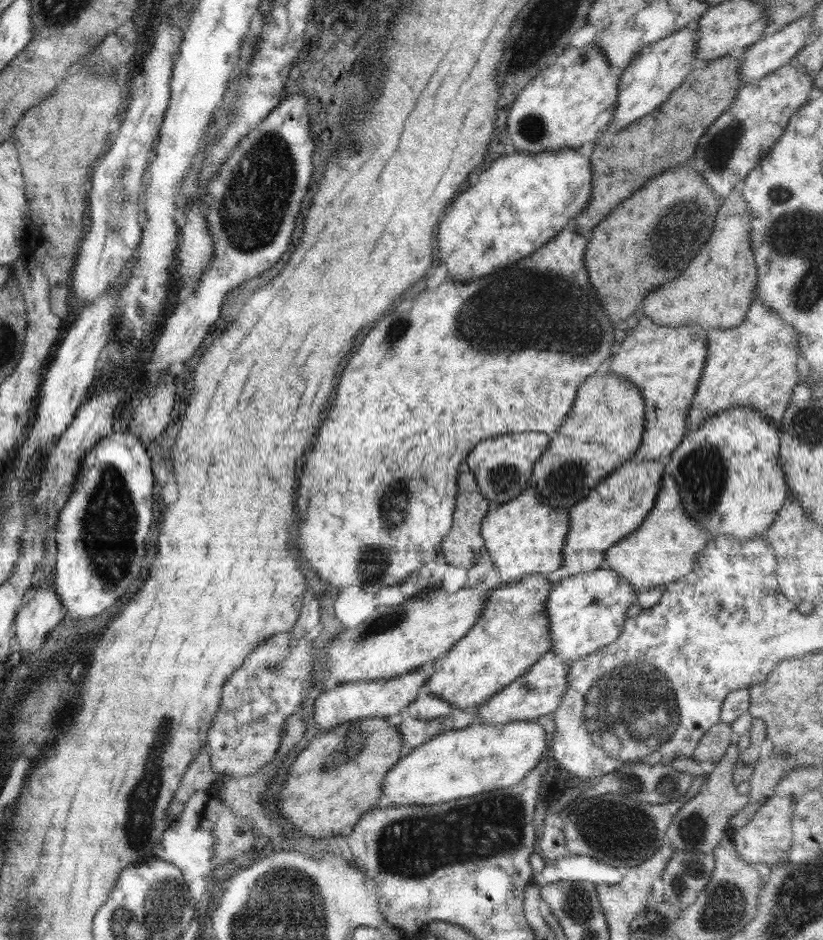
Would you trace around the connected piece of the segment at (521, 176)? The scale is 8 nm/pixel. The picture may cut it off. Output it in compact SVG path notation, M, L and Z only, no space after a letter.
M579 149L536 154L510 150L510 154L504 154L492 162L488 170L482 171L472 188L456 196L446 207L435 236L439 264L446 265L449 278L470 282L509 263L522 260L571 225L572 219L581 214L590 200L592 189L591 162Z

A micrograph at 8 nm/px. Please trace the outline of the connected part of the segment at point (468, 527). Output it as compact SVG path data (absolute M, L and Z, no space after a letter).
M463 461L458 466L458 473L453 523L443 541L442 551L449 565L469 569L476 564L484 546L484 539L481 535L481 522L489 511L489 500L480 492L476 477L472 475L472 470L470 470L466 461Z

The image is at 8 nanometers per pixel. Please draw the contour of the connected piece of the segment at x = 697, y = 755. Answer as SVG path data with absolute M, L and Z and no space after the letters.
M720 720L702 735L691 757L699 763L716 764L724 756L726 749L735 737L729 723L723 723Z

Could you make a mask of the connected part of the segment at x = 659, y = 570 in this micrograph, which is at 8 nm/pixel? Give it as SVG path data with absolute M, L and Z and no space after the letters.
M665 474L660 484L654 506L644 521L632 533L615 542L603 557L604 565L615 570L633 586L636 594L653 586L663 587L692 572L694 557L712 539L684 510L678 486L670 474Z

